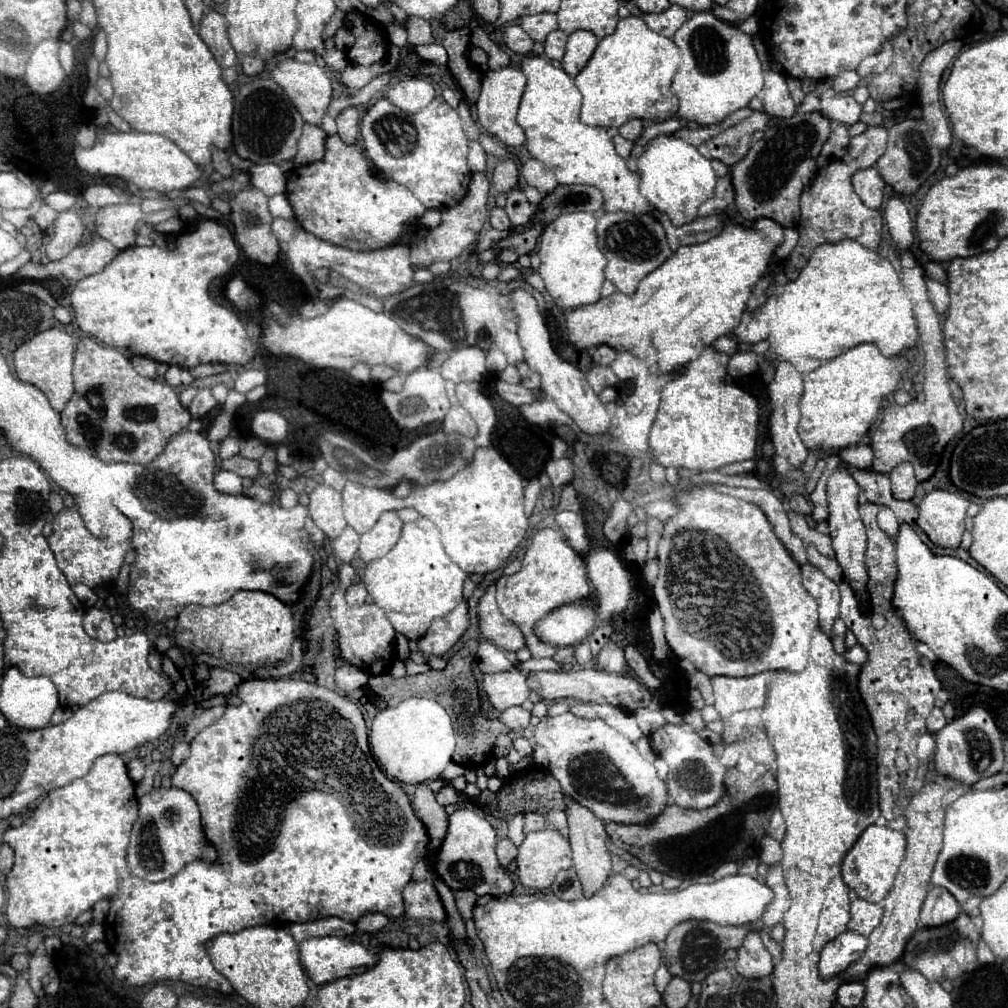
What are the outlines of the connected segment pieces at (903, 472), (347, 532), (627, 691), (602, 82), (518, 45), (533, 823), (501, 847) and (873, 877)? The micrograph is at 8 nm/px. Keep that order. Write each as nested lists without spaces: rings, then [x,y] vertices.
[[[904,462],[900,466],[896,466],[890,474],[890,480],[892,480],[892,494],[894,498],[898,500],[912,500],[914,492],[916,492],[916,478],[914,478],[914,470],[912,470],[912,464]]]
[[[344,528],[344,532],[332,540],[332,550],[340,562],[352,562],[358,552],[360,534],[356,534],[352,528]]]
[[[584,668],[584,670],[572,670],[572,672],[532,672],[528,676],[528,686],[540,694],[544,700],[564,700],[564,698],[576,698],[582,702],[598,702],[598,704],[612,704],[620,708],[628,708],[630,712],[648,706],[652,696],[648,688],[638,682],[632,676],[624,674],[610,674],[602,672],[598,668]]]
[[[642,16],[620,18],[616,32],[604,36],[590,62],[574,78],[584,96],[580,120],[588,126],[620,128],[632,118],[662,122],[678,112],[678,98],[670,92],[670,82],[678,70],[678,46],[658,32],[652,32]]]
[[[520,26],[504,28],[504,42],[516,54],[530,54],[534,46],[534,40]]]
[[[528,812],[526,814],[526,826],[524,826],[524,832],[534,832],[534,830],[542,830],[546,826],[546,818],[542,814],[536,814],[536,812]]]
[[[508,838],[498,840],[498,844],[496,844],[496,856],[498,856],[498,860],[500,860],[500,864],[504,868],[516,858],[516,854],[518,854],[518,848]]]
[[[878,824],[868,826],[864,830],[864,834],[858,838],[858,842],[850,848],[850,852],[842,860],[844,882],[860,898],[874,902],[874,904],[882,902],[894,884],[894,876],[898,872],[898,866],[904,860],[904,848],[906,848],[904,832],[896,832],[896,830],[890,830],[888,826],[878,826]]]

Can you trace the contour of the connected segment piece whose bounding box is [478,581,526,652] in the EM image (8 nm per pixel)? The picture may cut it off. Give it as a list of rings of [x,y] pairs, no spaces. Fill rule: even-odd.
[[[490,581],[478,605],[480,636],[498,644],[504,650],[518,652],[526,646],[522,632],[500,610],[496,600],[496,582]]]

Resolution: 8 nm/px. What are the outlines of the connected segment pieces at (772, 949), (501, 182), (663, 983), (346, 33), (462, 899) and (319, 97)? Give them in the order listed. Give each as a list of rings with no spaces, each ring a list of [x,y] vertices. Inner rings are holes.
[[[758,930],[758,934],[762,934],[762,942],[764,942],[764,946],[768,948],[768,952],[774,956],[774,960],[778,962],[780,960],[780,954],[782,954],[782,946],[778,944],[778,942],[774,942],[772,938],[770,938],[770,934],[766,934],[764,930]]]
[[[502,160],[494,168],[492,182],[498,192],[510,192],[510,188],[514,188],[518,184],[518,168],[516,168],[514,160]]]
[[[662,964],[662,966],[658,968],[656,976],[654,976],[654,980],[656,980],[656,988],[658,988],[658,992],[660,992],[660,994],[666,990],[666,986],[668,986],[670,978],[672,978],[672,974],[668,972],[668,966],[664,966],[664,964]]]
[[[342,26],[336,36],[334,36],[334,42],[336,42],[336,48],[340,48],[342,52],[346,52],[346,48],[350,48],[354,44],[354,34],[350,32],[348,26]]]
[[[456,890],[454,896],[456,896],[456,906],[458,906],[462,918],[470,920],[472,918],[472,908],[474,908],[478,896],[472,890]]]
[[[282,60],[272,70],[272,78],[290,96],[304,122],[322,124],[332,100],[332,82],[326,68],[298,60]]]

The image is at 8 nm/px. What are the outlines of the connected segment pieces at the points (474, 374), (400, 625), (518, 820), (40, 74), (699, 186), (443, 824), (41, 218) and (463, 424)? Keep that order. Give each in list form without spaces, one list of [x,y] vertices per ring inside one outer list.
[[[464,346],[454,350],[442,362],[440,374],[452,382],[480,382],[486,376],[486,350],[478,346]]]
[[[428,518],[404,524],[396,546],[384,558],[368,562],[362,572],[362,582],[366,584],[368,594],[386,612],[394,630],[410,640],[422,638],[434,618],[446,616],[456,608],[468,578],[470,576],[444,552],[440,532]]]
[[[516,814],[516,816],[508,822],[508,838],[510,838],[516,846],[520,846],[522,840],[524,840],[522,826],[524,826],[524,816],[522,816],[522,814]]]
[[[56,38],[44,40],[30,54],[24,80],[36,94],[50,94],[64,82],[66,74],[58,60],[58,46]]]
[[[672,134],[656,136],[646,144],[644,154],[638,158],[638,170],[642,176],[640,180],[642,196],[658,212],[666,212],[674,226],[682,226],[698,218],[698,206],[706,202],[706,198],[714,196],[718,180],[710,160],[704,158],[698,152],[698,148]]]
[[[422,782],[422,784],[416,786],[412,808],[414,808],[414,814],[422,820],[422,824],[428,830],[430,850],[436,850],[440,846],[440,842],[444,840],[444,836],[446,836],[448,814],[444,810],[444,806],[440,806],[436,802],[434,792],[428,788],[426,782]]]
[[[42,204],[40,210],[38,210],[36,216],[34,216],[34,222],[36,222],[42,230],[48,230],[48,228],[54,224],[56,216],[58,216],[58,214],[56,214],[48,204]]]
[[[452,406],[450,412],[446,414],[446,418],[442,420],[442,430],[446,434],[452,434],[452,432],[458,432],[462,436],[468,436],[468,438],[474,438],[478,434],[478,426],[476,422],[472,420],[472,416],[462,408],[462,406]]]

